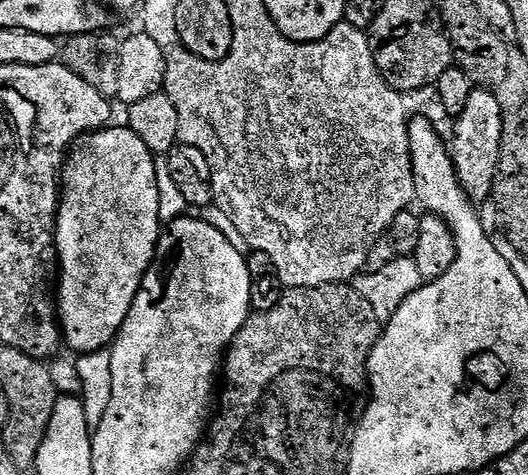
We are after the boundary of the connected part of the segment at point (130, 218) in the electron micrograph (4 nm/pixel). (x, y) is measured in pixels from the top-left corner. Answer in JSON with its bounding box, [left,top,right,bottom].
[54,126,160,354]

